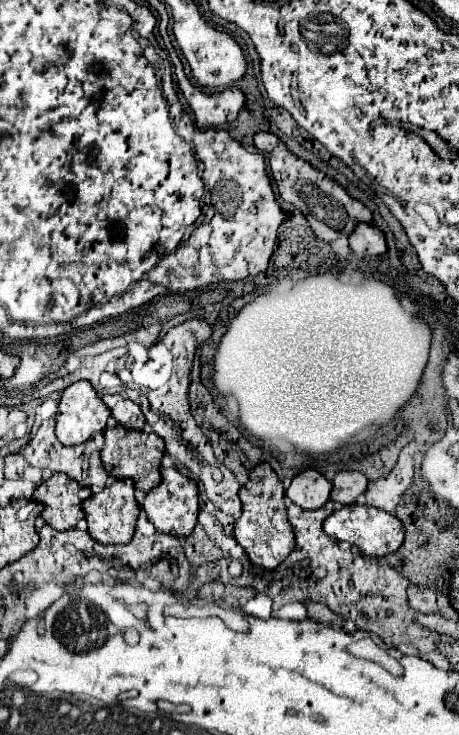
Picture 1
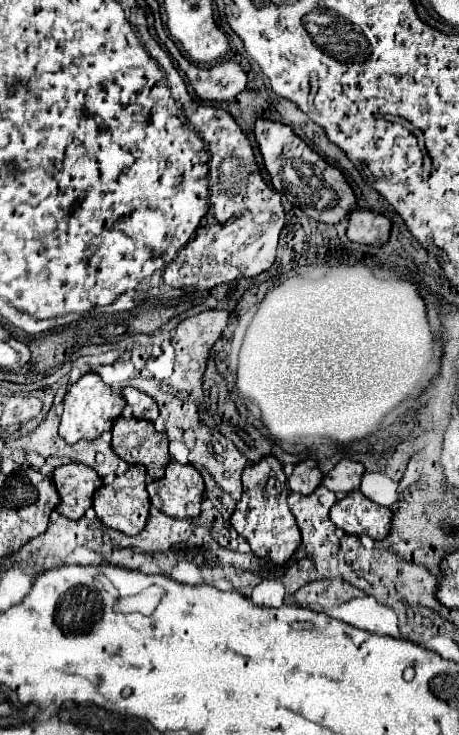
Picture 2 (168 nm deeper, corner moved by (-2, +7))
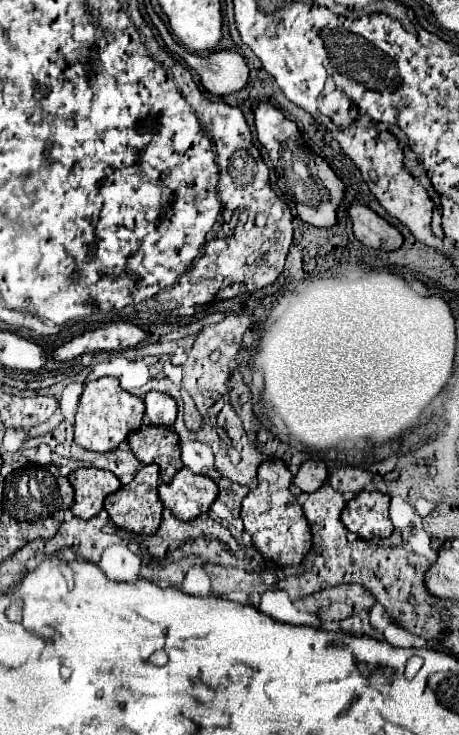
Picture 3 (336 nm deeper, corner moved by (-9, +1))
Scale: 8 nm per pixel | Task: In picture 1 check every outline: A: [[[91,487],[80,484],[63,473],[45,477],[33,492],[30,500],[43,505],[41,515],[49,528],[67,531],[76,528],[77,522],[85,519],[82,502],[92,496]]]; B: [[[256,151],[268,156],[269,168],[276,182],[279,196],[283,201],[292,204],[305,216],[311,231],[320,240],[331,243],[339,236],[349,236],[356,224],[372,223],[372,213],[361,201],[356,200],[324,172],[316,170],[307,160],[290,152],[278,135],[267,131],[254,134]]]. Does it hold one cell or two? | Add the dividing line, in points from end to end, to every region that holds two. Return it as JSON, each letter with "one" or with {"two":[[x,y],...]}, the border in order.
{"A":"one","B":"one"}

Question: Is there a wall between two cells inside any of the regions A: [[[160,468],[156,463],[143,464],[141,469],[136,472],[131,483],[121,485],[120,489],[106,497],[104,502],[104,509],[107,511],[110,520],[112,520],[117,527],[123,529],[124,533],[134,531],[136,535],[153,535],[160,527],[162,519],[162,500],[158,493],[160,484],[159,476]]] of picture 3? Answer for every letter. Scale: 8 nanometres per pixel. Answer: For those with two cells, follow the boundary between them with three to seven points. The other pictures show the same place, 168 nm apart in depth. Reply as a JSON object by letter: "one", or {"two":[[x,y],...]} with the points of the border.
{"A":"one"}

